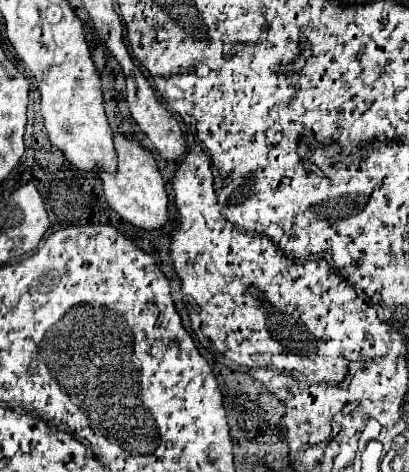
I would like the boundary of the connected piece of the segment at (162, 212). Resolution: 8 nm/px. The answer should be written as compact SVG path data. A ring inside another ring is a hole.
M114 133L114 149L116 149L116 161L118 167L114 173L98 173L104 185L104 193L108 199L108 205L122 215L128 223L142 229L158 229L166 225L168 221L168 195L164 189L162 175L158 173L158 165L154 155L144 149L140 143Z

